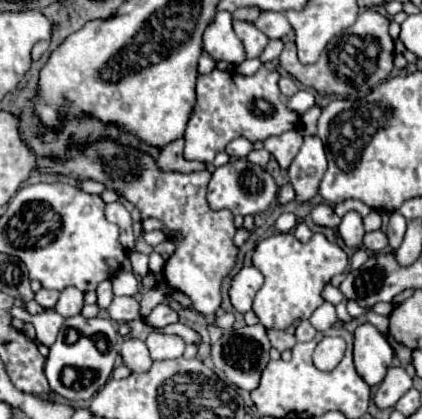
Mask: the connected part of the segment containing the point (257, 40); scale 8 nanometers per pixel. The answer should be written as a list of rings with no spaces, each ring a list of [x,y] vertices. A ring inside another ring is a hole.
[[[234,19],[232,25],[234,25],[236,35],[240,37],[240,41],[242,41],[244,47],[246,47],[246,57],[248,57],[248,59],[258,57],[258,55],[262,53],[262,49],[266,47],[268,37],[266,37],[260,29],[256,29],[254,23],[246,23],[246,21]]]

